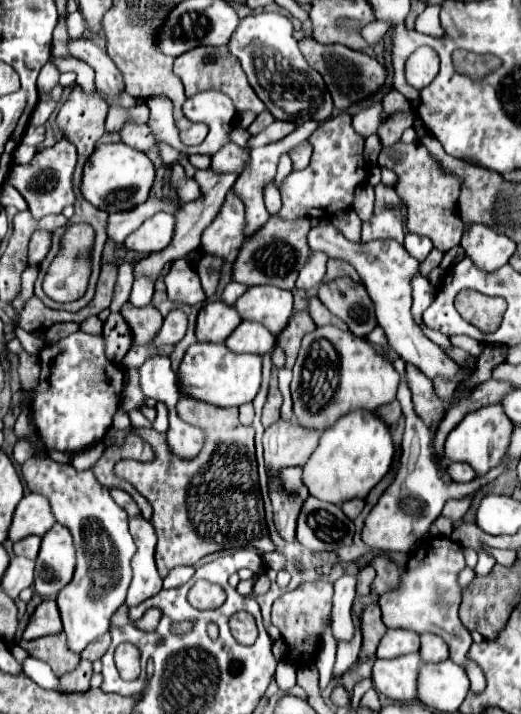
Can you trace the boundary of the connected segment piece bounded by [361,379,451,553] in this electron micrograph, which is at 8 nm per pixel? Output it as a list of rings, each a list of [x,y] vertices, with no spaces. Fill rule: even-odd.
[[[401,379],[399,391],[397,391],[397,401],[401,403],[403,415],[405,415],[405,433],[403,433],[403,445],[407,445],[405,453],[401,459],[409,459],[407,463],[401,465],[395,481],[383,491],[375,507],[365,519],[361,539],[365,545],[371,549],[379,551],[401,551],[407,553],[413,547],[417,547],[423,539],[429,535],[429,525],[441,515],[441,509],[445,501],[451,497],[449,485],[441,481],[435,463],[433,463],[433,453],[431,453],[431,431],[423,423],[423,419],[415,413],[413,403],[411,403],[411,393],[407,389],[407,383]]]

